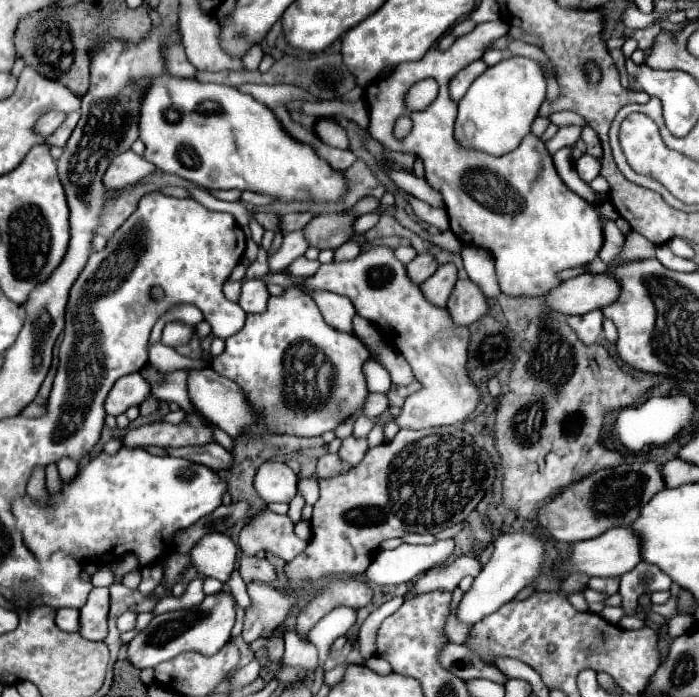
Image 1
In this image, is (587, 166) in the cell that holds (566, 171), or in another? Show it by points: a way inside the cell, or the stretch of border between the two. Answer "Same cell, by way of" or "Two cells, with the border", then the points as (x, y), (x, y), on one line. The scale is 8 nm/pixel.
Two cells, with the border (574, 161), (575, 169), (577, 170), (579, 177), (583, 181), (585, 181), (585, 183), (590, 184)

